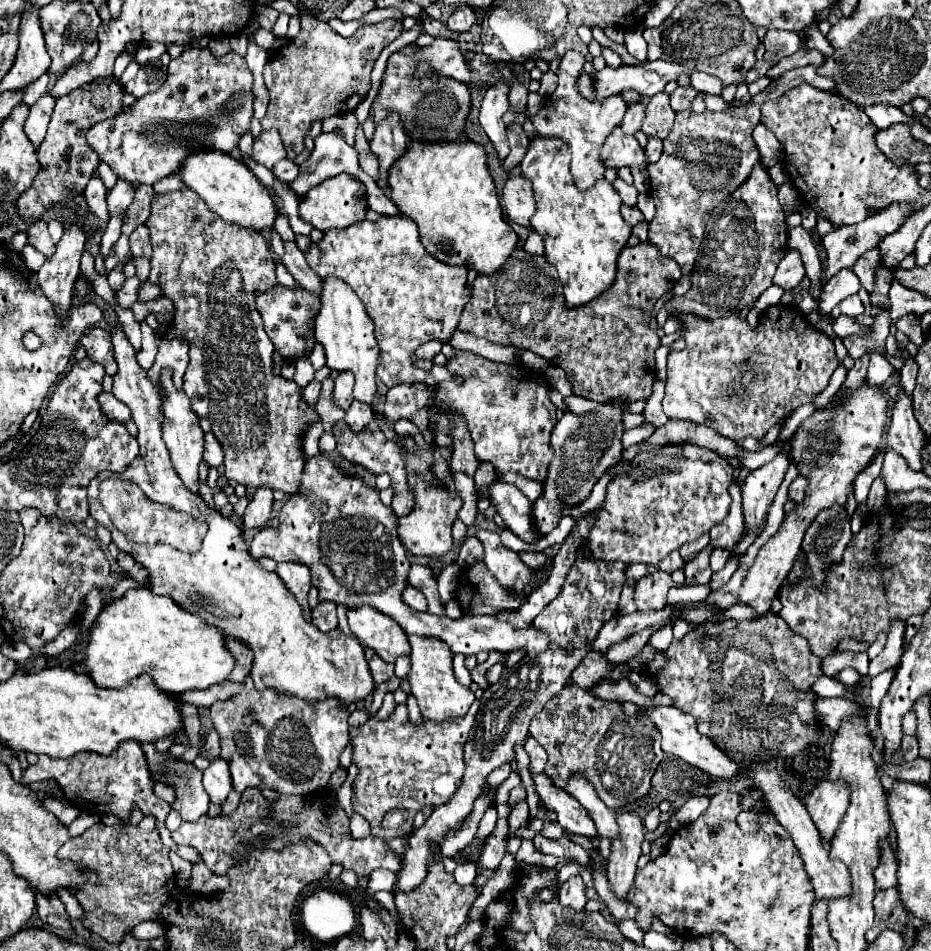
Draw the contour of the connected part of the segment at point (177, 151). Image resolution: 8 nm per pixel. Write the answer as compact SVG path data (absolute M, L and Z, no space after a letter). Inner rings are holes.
M189 47L177 59L171 59L167 79L155 93L137 99L135 105L125 107L117 115L93 125L89 129L89 145L121 179L133 185L153 185L167 175L179 173L183 161L193 153L201 153L205 149L231 153L241 135L249 131L253 119L253 101L253 75L241 55L231 51L223 57L215 57L209 47Z

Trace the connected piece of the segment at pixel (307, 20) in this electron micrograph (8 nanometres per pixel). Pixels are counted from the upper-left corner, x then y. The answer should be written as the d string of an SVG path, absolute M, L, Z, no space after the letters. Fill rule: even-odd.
M303 13L299 19L299 35L275 51L263 71L271 99L261 125L265 131L279 131L289 159L295 159L303 151L303 139L311 127L311 121L355 111L371 87L369 73L373 63L379 53L403 31L403 21L385 19L375 25L365 25L355 35L345 39L335 33L329 23L323 23L309 13Z

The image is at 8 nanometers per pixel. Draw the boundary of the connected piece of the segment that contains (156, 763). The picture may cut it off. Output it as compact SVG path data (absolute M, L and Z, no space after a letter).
M145 743L145 755L149 759L153 781L165 781L177 789L177 799L171 805L183 817L183 821L195 821L207 815L209 795L201 783L201 771L193 763L181 763L167 753L157 753L153 743Z

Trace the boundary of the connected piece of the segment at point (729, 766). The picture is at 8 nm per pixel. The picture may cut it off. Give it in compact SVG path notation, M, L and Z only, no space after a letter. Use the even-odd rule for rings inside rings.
M639 707L639 711L641 711L641 715L649 717L655 723L655 727L659 729L661 739L663 739L661 747L663 747L665 753L671 753L671 755L691 763L693 767L699 767L701 771L705 771L705 773L709 773L713 777L731 779L737 773L741 773L741 767L735 761L731 761L723 751L719 751L719 747L711 739L707 739L705 735L701 735L697 731L693 715L689 715L689 713L685 713L685 711L677 709L677 707L651 707L651 709Z

